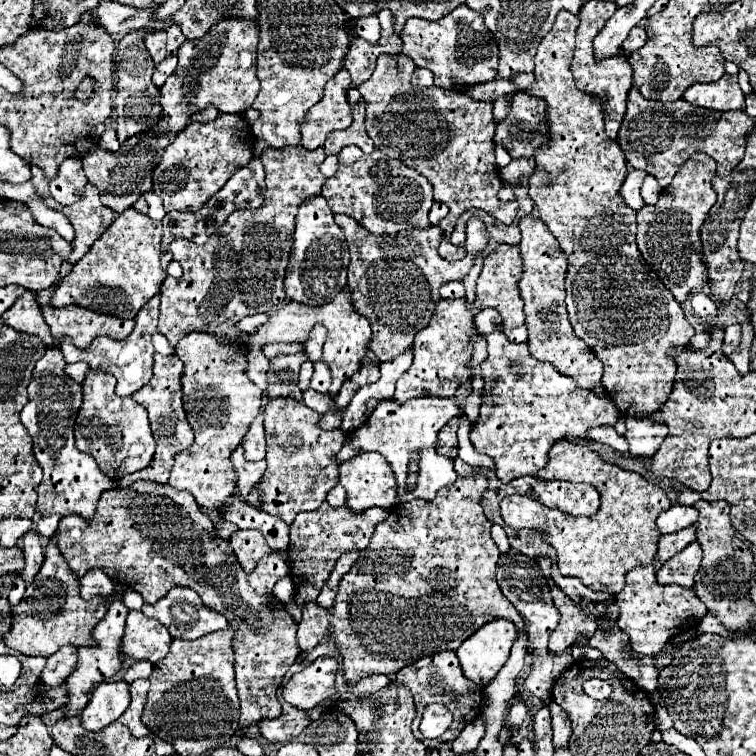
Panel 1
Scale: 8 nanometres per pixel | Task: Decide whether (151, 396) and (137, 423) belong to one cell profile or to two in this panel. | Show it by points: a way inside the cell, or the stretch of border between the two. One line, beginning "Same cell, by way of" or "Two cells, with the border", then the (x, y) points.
Two cells, with the border (117, 483), (125, 475), (142, 471), (145, 467), (148, 467), (156, 451), (156, 441), (150, 430), (147, 410), (131, 396)

